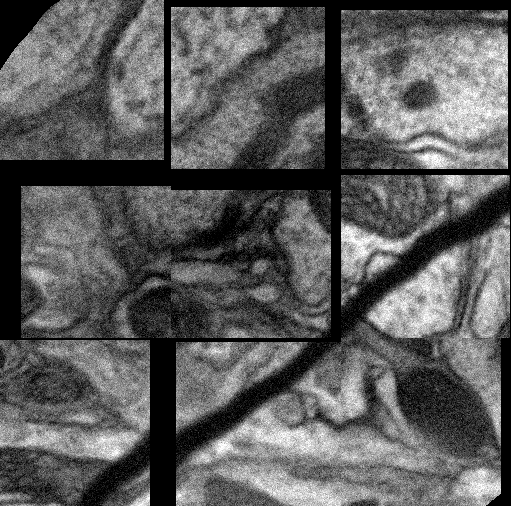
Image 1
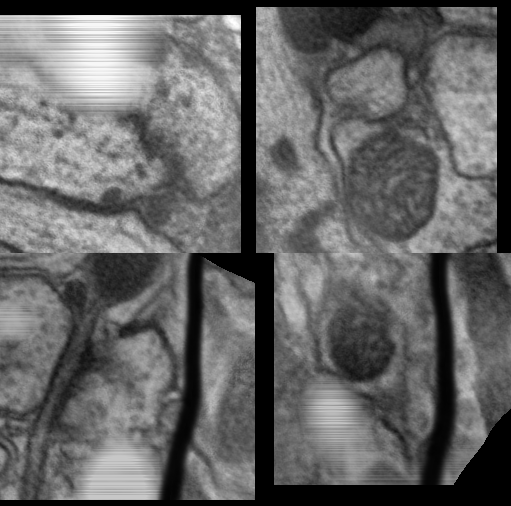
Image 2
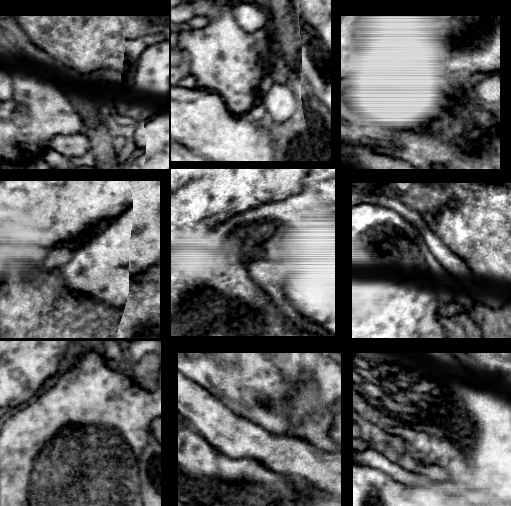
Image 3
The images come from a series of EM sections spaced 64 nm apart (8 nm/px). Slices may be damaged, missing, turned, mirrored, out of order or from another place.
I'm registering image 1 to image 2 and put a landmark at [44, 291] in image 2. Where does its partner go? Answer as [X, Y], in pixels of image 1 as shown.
[435, 323]

